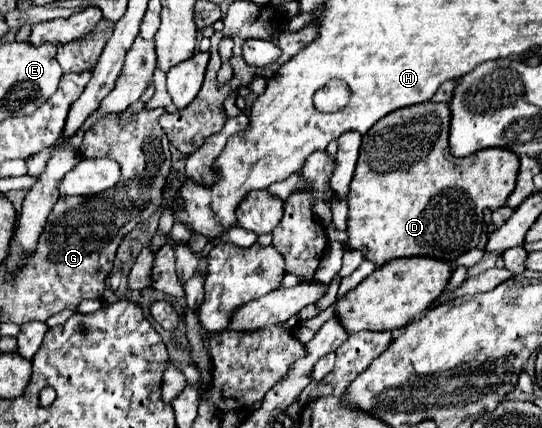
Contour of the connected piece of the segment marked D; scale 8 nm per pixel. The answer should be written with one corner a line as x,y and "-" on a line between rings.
423,102
423,104
413,104
411,108
399,108
399,112
391,112
391,116
385,116
383,120
379,120
379,124
375,124
363,136
357,170
355,170
355,176
351,180
351,188
349,188
349,196
347,196
349,216
347,216
347,230
345,232
347,232
347,248
349,250
359,250
359,252
365,254
367,260
381,266
389,260
411,258
411,256
431,256
431,258
441,258
443,262
453,262
461,254
465,254
467,250
477,248
481,232
483,232
483,212
485,210
497,210
499,206
505,204
505,200
509,198
509,194
511,194
511,190
515,188
515,182
517,182
519,158
505,148
487,148
487,150
479,150
477,154
473,154
469,158
455,160
455,156
451,156
451,152
449,152
447,134
449,134
449,108
447,108
447,104

